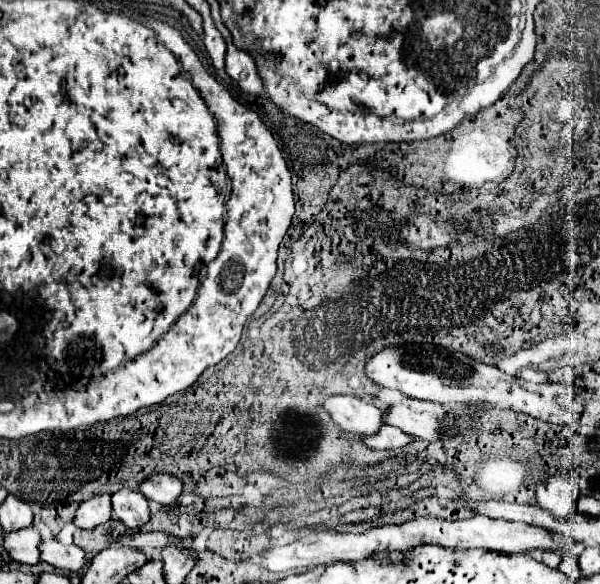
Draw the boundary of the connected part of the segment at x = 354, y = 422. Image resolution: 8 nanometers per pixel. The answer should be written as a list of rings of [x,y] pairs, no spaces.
[[[331,395],[323,401],[323,405],[329,409],[333,421],[343,431],[361,437],[375,435],[385,425],[381,409],[351,395]]]

